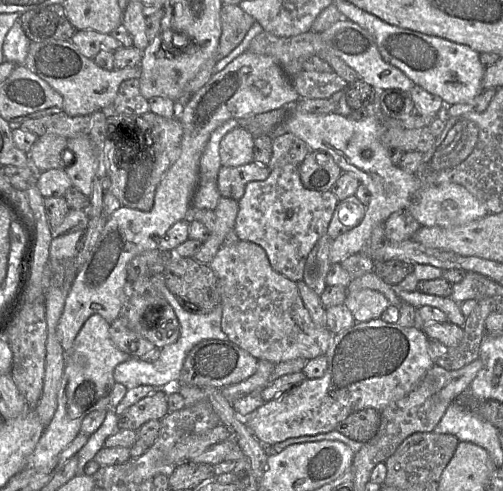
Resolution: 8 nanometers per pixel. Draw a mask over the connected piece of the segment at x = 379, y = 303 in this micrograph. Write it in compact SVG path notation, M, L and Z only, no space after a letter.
M363 289L347 294L344 305L350 310L355 321L361 323L380 318L390 303L382 293Z

